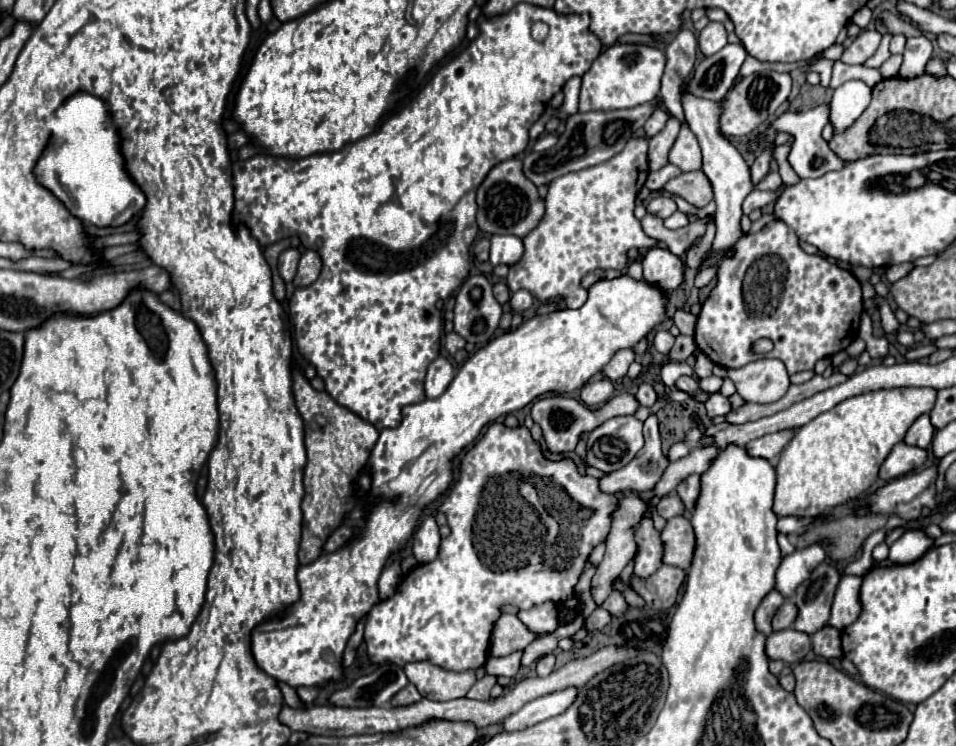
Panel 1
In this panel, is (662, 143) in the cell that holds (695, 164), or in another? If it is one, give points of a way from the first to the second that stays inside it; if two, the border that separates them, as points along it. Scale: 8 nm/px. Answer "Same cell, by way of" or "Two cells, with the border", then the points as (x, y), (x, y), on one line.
Two cells, with the border (670, 163), (668, 161), (668, 155), (671, 151), (671, 148), (673, 147), (673, 144), (675, 144), (675, 140), (679, 135), (682, 125)

